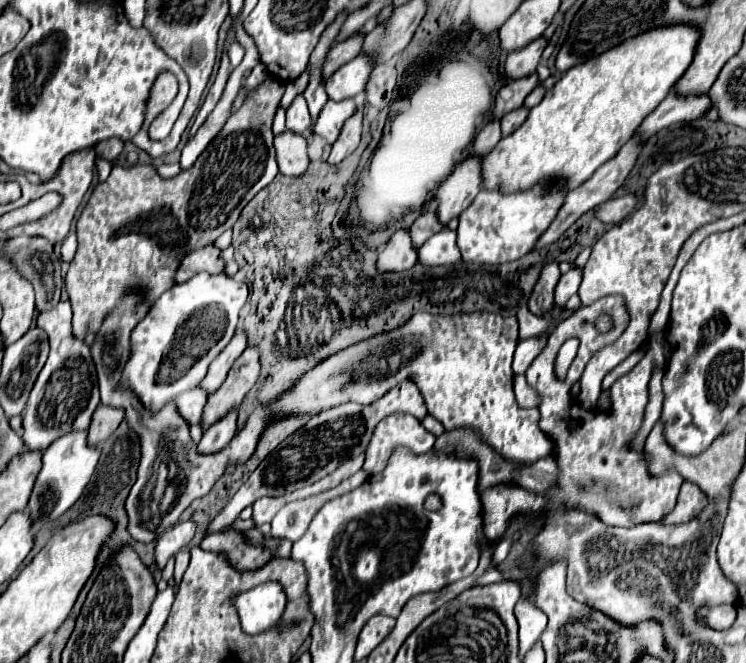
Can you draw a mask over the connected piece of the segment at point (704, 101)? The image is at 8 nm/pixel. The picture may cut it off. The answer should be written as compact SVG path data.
M670 92L658 104L658 108L642 120L642 124L638 126L638 132L634 132L634 134L642 134L642 138L650 138L674 122L692 122L696 118L702 118L710 106L712 106L712 102L710 102L708 94L682 98L674 92Z

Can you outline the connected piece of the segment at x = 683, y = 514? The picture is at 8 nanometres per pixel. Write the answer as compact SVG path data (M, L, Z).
M684 482L680 486L680 494L678 494L678 502L674 506L674 510L670 514L666 514L666 518L658 520L658 524L666 524L666 526L678 526L678 524L686 524L692 518L696 518L704 508L706 508L708 498L702 494L702 488L692 484L692 482Z

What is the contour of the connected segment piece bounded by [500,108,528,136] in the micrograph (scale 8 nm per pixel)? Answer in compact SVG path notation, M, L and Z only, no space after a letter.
M518 108L518 110L512 110L510 114L506 114L500 124L502 124L502 136L508 136L512 134L528 116L528 108Z

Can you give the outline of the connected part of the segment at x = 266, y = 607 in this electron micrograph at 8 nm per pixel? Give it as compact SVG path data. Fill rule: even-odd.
M264 582L236 594L234 608L238 610L242 630L246 634L260 634L280 622L286 610L286 592L278 582Z

